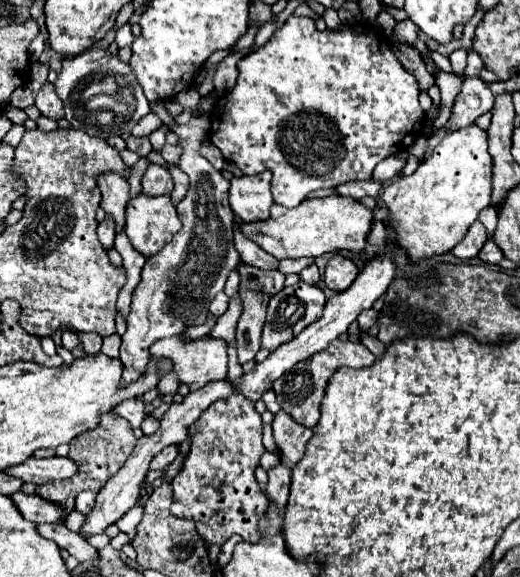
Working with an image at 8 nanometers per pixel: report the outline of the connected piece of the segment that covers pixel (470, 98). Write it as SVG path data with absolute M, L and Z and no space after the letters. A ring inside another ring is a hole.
M468 51L468 67L466 77L462 83L462 89L452 105L450 125L454 127L466 127L474 123L482 113L492 109L492 91L488 85L480 79L480 69L484 67L482 59L476 55L476 51Z

